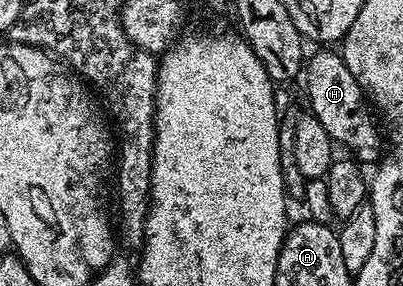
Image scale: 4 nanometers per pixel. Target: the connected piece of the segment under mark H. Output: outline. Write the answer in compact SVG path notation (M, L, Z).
M317 49L317 51L308 56L307 62L303 67L303 80L305 79L305 91L309 94L308 110L315 117L319 117L319 122L323 124L323 129L327 129L327 133L332 137L334 144L338 148L346 147L348 154L356 159L362 165L368 163L376 164L382 158L381 139L383 143L383 135L377 132L377 127L373 124L373 119L369 116L371 107L368 102L361 103L363 100L363 92L359 81L355 81L355 77L351 77L351 69L347 69L347 61L343 61L343 57L333 49Z

